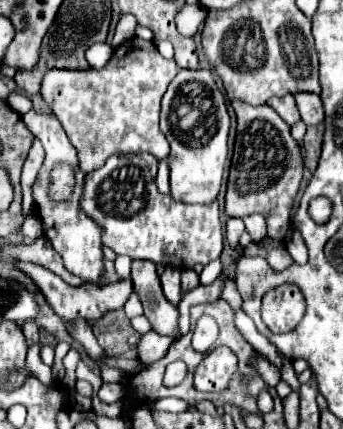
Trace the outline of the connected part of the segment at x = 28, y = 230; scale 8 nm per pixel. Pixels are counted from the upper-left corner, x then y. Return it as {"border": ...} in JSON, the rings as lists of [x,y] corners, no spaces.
{"border":[[[30,210],[30,214],[26,216],[26,222],[22,226],[22,232],[30,240],[36,240],[36,238],[42,236],[42,220],[38,218],[38,212],[36,210]]]}

